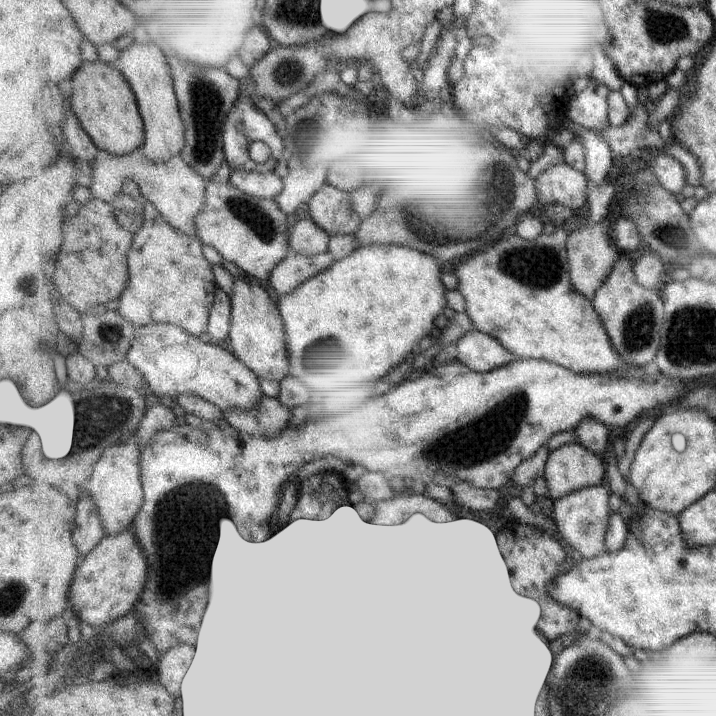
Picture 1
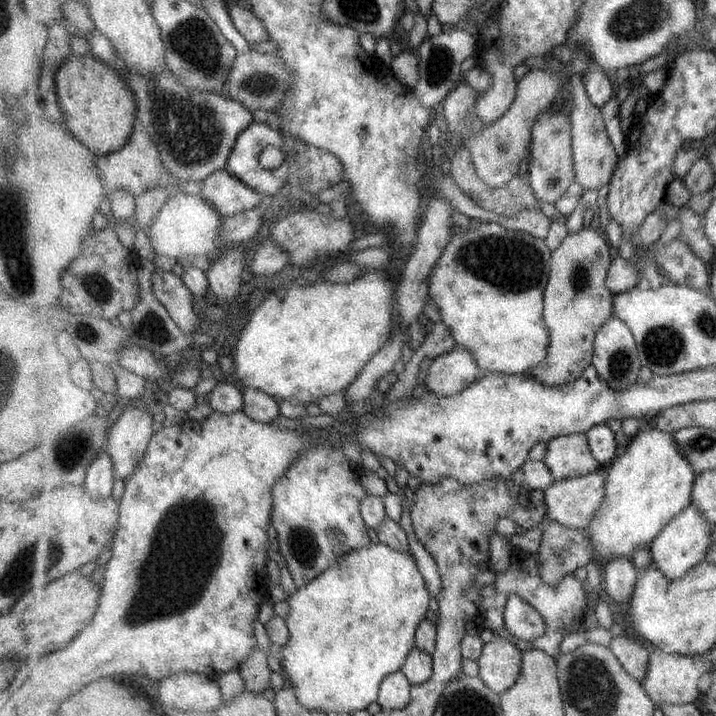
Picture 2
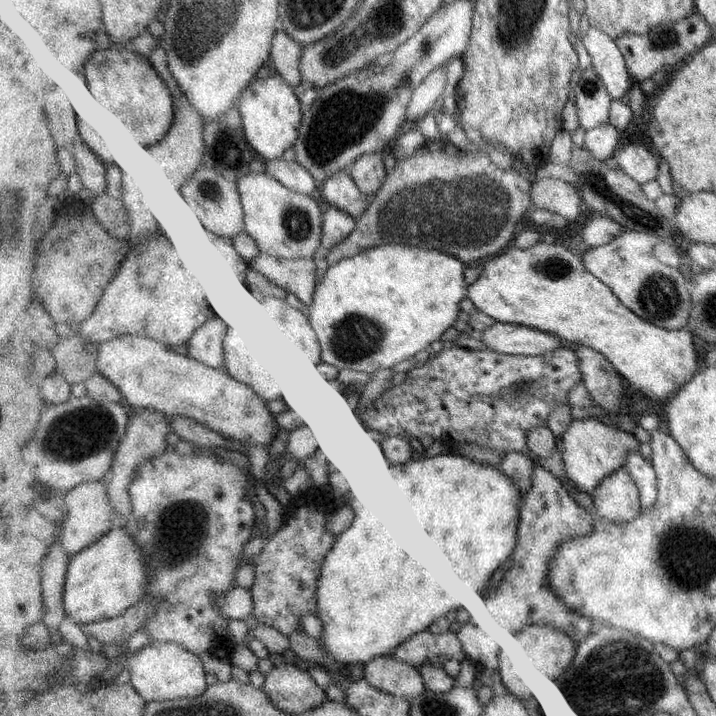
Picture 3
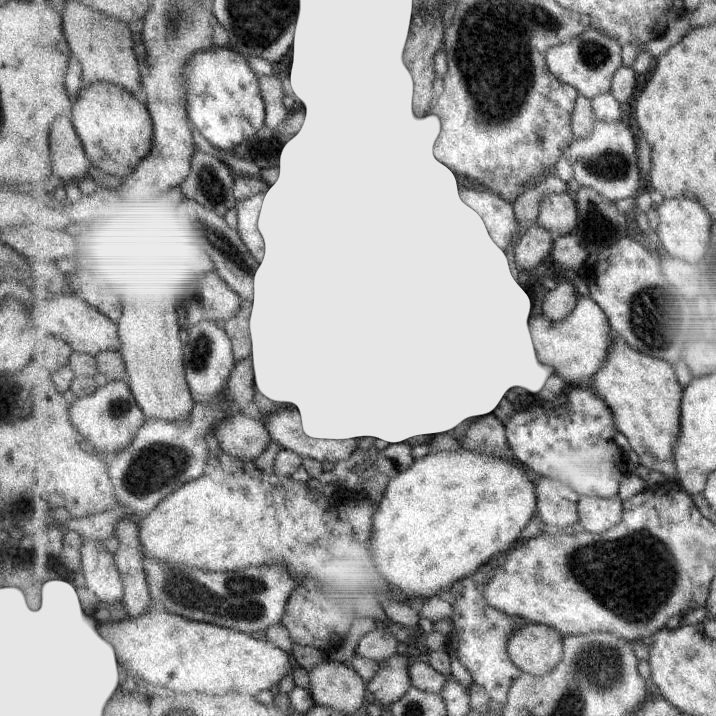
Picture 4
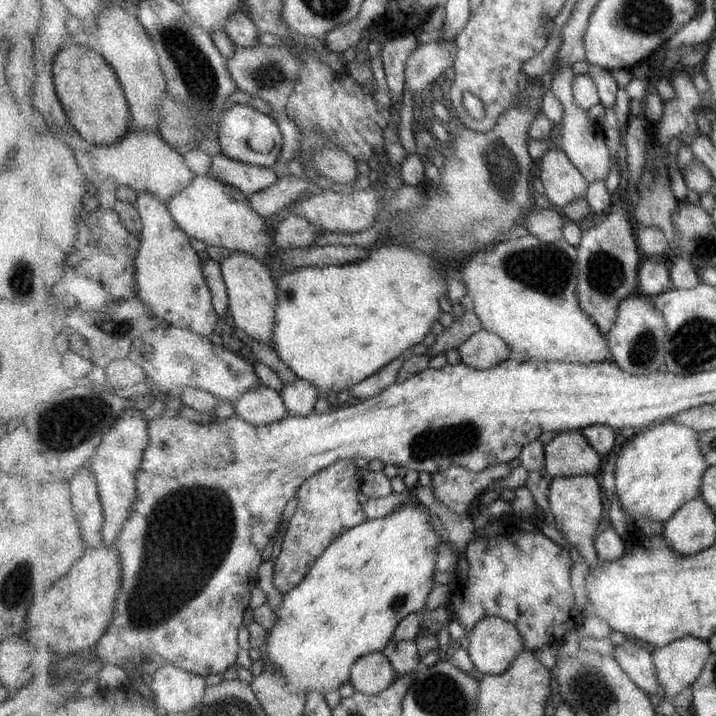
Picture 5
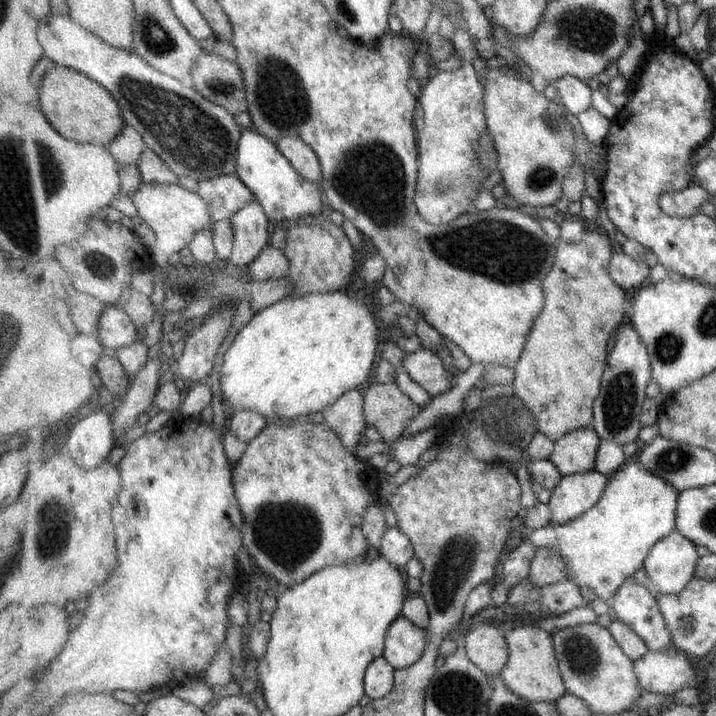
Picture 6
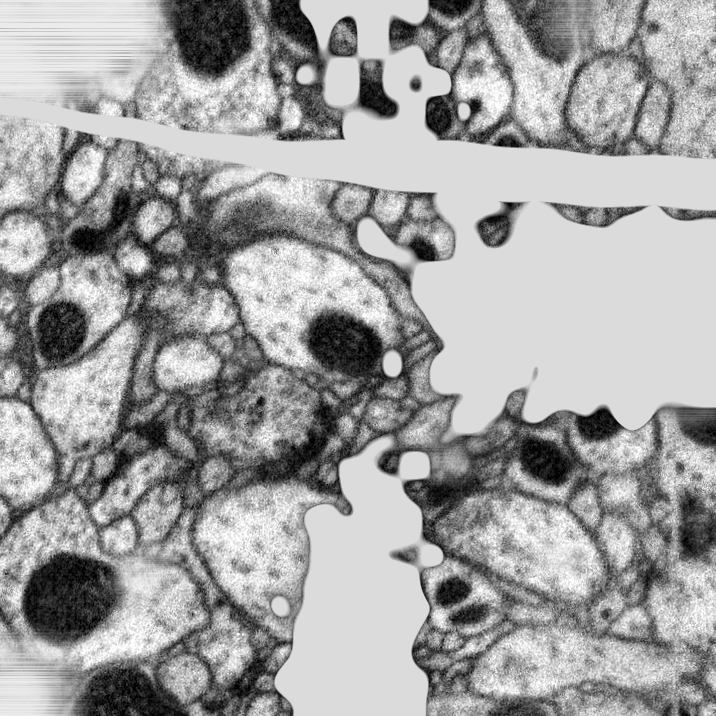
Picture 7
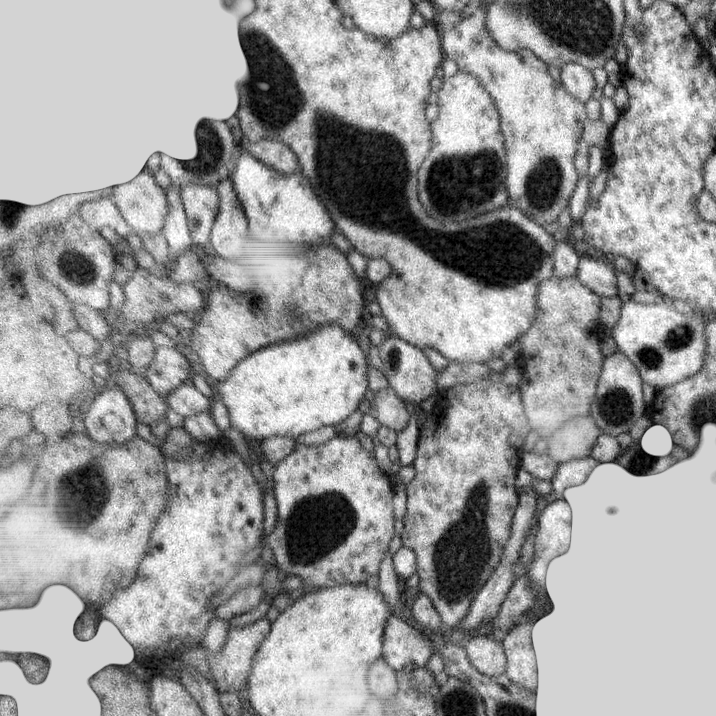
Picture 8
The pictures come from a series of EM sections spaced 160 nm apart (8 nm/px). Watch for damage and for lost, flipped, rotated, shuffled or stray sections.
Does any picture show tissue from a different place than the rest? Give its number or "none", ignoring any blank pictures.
none

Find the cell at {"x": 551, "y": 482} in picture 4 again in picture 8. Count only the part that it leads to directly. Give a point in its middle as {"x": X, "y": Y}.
{"x": 575, "y": 442}

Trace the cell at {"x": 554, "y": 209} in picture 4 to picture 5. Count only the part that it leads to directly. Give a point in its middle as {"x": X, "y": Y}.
{"x": 562, "y": 182}

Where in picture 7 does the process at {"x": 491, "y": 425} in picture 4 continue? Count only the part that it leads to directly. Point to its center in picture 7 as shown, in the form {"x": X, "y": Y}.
{"x": 213, "y": 473}

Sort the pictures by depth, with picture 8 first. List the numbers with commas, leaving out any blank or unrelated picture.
8, 6, 2, 5, 1, 3, 7, 4

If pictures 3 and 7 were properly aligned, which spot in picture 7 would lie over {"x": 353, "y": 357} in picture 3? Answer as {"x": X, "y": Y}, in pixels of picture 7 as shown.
{"x": 377, "y": 380}

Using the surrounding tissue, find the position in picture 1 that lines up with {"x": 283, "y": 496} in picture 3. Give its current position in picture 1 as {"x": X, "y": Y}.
{"x": 293, "y": 485}

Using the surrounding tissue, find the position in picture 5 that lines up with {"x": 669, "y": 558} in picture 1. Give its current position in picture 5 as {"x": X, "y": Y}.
{"x": 665, "y": 556}

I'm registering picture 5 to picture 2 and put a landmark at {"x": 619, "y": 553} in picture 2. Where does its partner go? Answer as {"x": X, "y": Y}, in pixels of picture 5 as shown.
{"x": 613, "y": 549}

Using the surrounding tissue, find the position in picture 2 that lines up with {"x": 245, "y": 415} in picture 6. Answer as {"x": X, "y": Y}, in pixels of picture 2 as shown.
{"x": 256, "y": 412}

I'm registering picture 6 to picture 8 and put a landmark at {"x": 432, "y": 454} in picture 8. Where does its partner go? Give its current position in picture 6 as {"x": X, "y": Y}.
{"x": 434, "y": 455}

